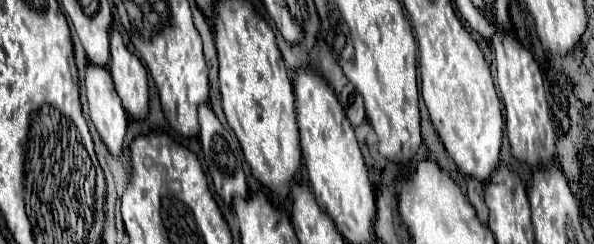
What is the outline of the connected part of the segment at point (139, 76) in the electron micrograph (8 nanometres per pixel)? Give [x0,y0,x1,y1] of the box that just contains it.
[109,28,149,118]

